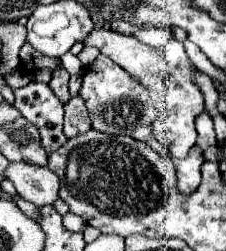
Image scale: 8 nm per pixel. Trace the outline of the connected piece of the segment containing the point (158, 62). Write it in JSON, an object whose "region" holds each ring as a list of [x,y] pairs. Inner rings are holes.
{"region":[[[92,29],[82,43],[100,49],[102,55],[122,65],[134,79],[138,79],[146,89],[150,89],[152,99],[160,111],[156,121],[152,123],[153,137],[170,151],[172,157],[184,159],[192,149],[192,145],[196,143],[194,119],[204,111],[204,97],[198,91],[198,87],[192,83],[192,75],[196,69],[190,65],[182,43],[170,37],[168,45],[162,51],[156,51],[136,41],[130,35],[122,35],[108,29]]]}

